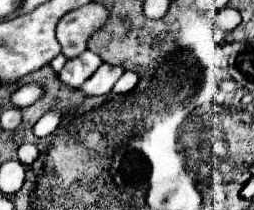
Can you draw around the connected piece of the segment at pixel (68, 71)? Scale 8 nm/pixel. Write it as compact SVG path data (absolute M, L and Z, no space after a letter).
M86 50L86 52L82 52L80 56L68 60L68 62L64 64L62 72L58 74L58 78L60 78L66 86L70 86L70 88L78 88L82 82L86 82L86 80L98 70L100 64L102 64L100 56L96 56L94 52Z

